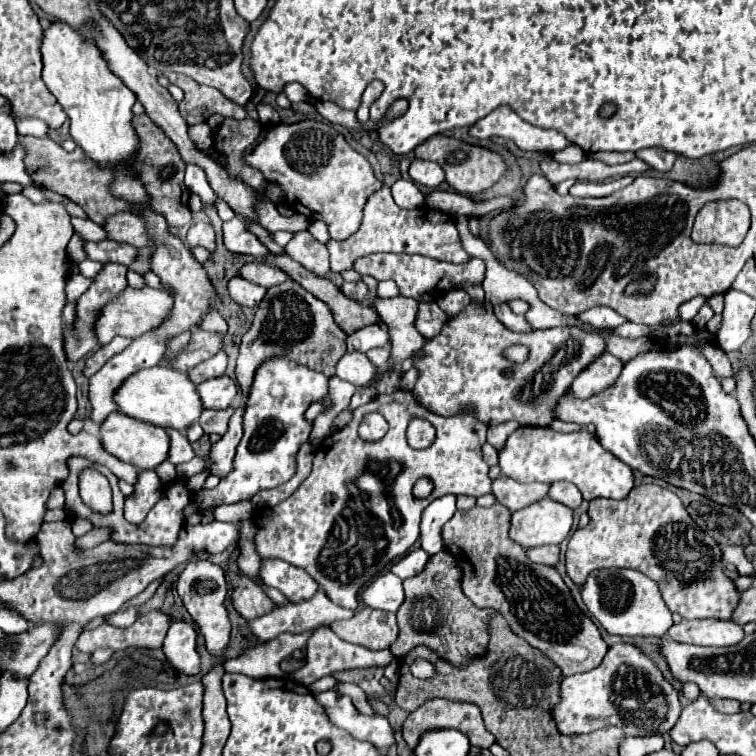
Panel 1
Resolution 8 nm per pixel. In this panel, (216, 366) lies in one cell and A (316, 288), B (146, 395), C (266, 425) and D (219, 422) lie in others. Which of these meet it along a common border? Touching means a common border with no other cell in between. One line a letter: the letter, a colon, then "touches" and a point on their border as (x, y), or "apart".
A: apart
B: touches (190, 378)
C: apart
D: apart

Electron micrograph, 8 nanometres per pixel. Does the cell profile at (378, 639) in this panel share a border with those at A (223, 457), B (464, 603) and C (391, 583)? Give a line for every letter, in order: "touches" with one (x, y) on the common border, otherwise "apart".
A: apart
B: touches (398, 630)
C: touches (381, 609)

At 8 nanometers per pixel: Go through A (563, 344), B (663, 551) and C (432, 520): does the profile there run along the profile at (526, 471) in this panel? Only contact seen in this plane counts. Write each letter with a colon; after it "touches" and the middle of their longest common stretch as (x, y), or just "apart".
A: touches (534, 426)
B: touches (612, 498)
C: apart

